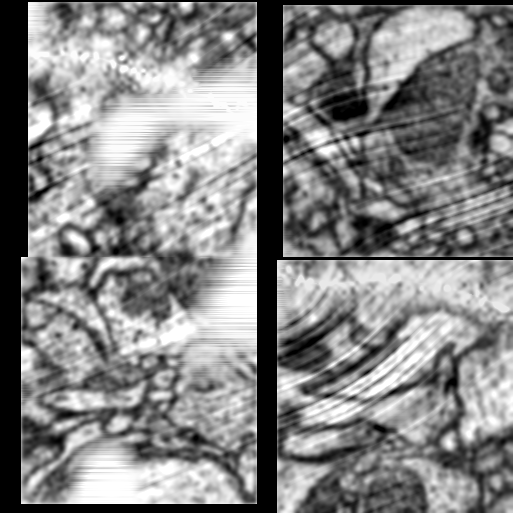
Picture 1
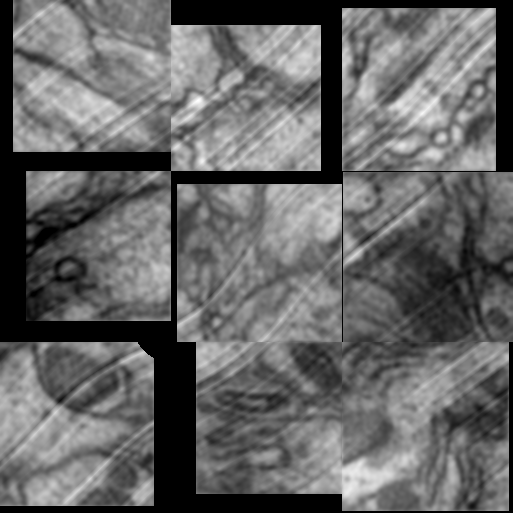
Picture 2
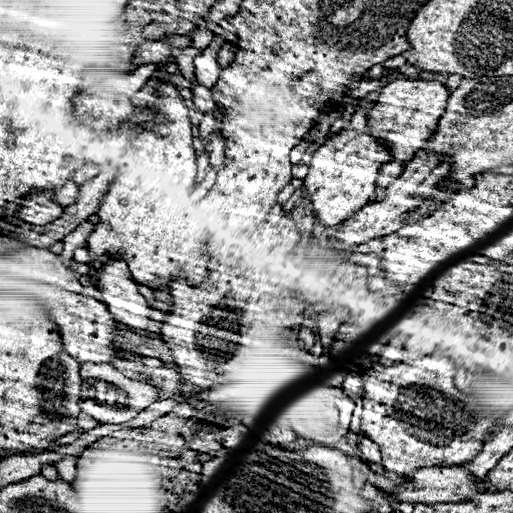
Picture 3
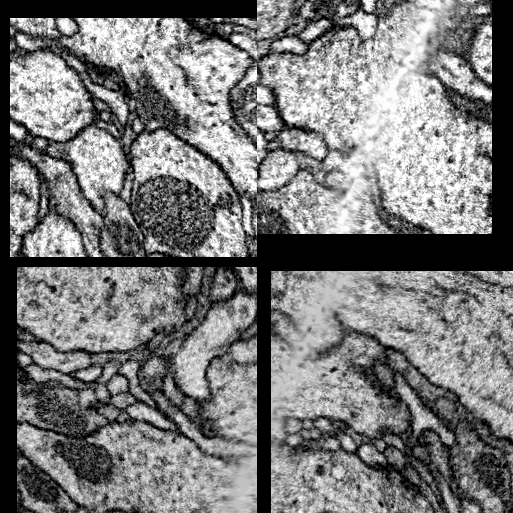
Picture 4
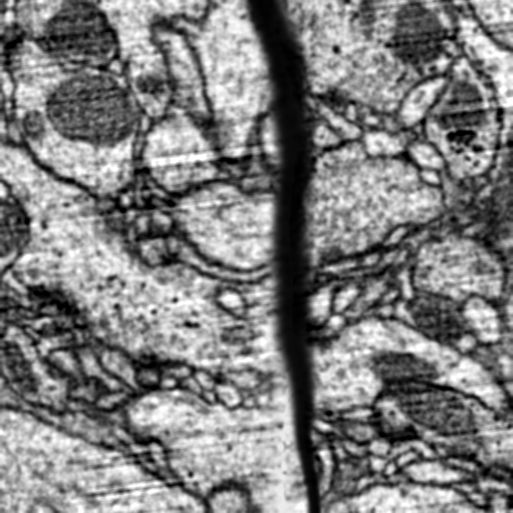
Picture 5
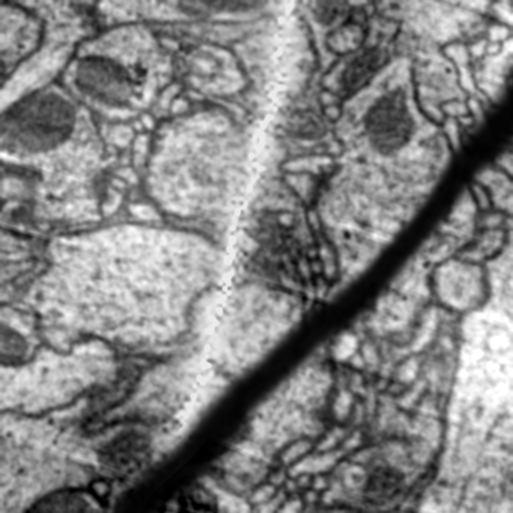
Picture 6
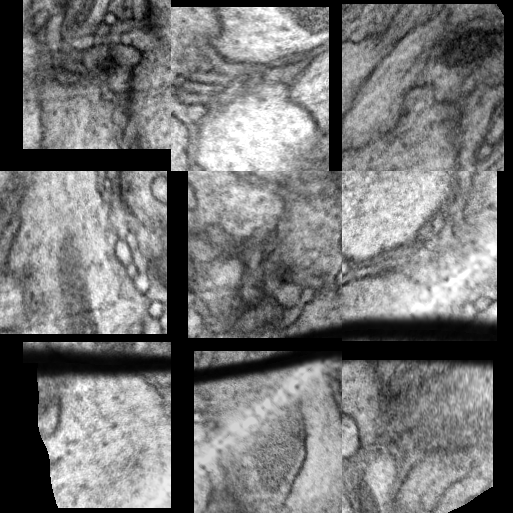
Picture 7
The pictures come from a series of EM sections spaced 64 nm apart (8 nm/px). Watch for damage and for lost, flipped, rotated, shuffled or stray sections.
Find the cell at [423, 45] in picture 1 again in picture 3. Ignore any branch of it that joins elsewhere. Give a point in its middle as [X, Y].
[296, 48]

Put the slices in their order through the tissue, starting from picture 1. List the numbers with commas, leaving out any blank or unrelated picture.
1, 7, 2, 5, 4, 6, 3

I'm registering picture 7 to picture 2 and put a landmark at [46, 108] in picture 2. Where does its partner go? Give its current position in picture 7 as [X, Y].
[396, 105]

